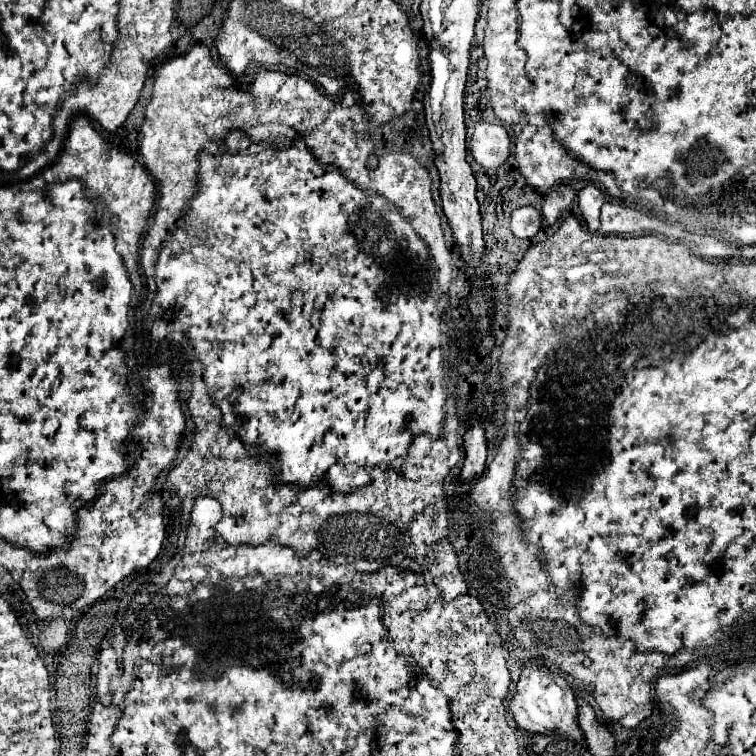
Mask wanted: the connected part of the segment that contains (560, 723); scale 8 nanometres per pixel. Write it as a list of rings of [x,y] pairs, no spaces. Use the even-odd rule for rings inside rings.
[[[538,659],[530,661],[524,665],[522,677],[518,681],[518,691],[510,699],[508,711],[514,715],[518,727],[528,729],[532,733],[542,733],[542,735],[570,735],[574,741],[582,739],[582,731],[576,723],[578,717],[578,705],[574,699],[574,691],[566,683],[564,677],[556,675],[548,667],[544,667]]]

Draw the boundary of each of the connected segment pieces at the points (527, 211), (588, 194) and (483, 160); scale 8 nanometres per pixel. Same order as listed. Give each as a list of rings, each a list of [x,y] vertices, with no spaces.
[[[520,207],[512,211],[510,229],[520,239],[532,239],[542,227],[542,215],[534,207]]]
[[[588,183],[584,189],[578,191],[578,205],[580,205],[580,211],[588,223],[588,229],[594,233],[598,231],[600,227],[600,207],[604,205],[604,195],[602,191],[594,185],[594,183]]]
[[[478,123],[470,139],[470,151],[478,165],[498,169],[510,155],[510,135],[502,125]]]

